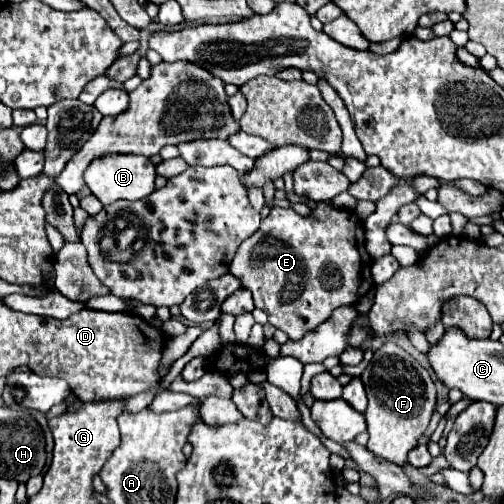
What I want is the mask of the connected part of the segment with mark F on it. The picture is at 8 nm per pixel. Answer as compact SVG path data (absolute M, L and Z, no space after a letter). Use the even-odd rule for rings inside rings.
M387 341L375 353L365 371L361 373L361 381L367 391L367 431L369 443L367 449L377 457L393 461L397 465L407 463L407 453L417 445L417 439L429 425L431 413L435 411L435 383L431 381L427 369L423 369L415 357L403 351L399 345Z

